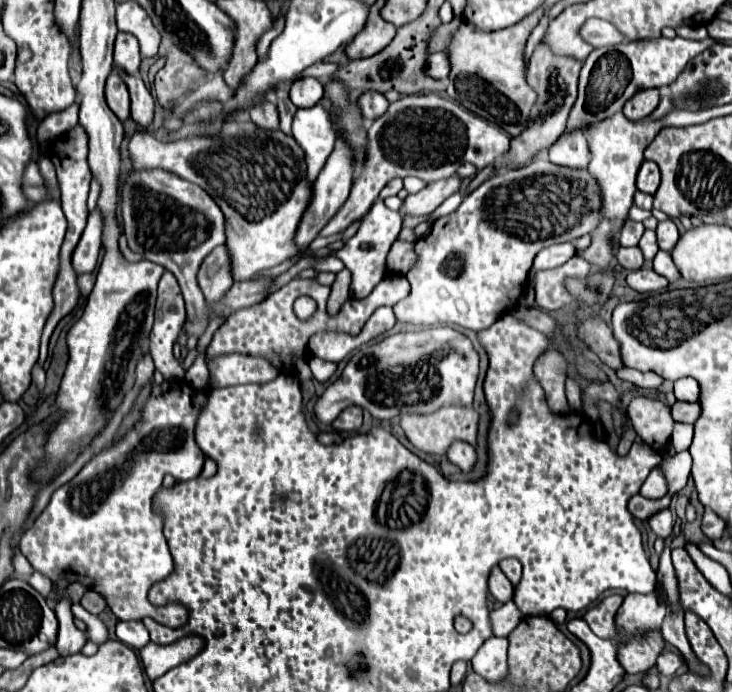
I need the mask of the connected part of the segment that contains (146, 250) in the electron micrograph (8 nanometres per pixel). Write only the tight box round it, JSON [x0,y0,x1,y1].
[121,169,225,337]

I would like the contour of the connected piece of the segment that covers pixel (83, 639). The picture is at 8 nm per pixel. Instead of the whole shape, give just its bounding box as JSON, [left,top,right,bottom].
[55,597,87,655]

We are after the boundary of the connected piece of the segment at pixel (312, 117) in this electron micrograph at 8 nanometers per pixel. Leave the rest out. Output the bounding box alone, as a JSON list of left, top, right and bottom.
[293,103,335,183]

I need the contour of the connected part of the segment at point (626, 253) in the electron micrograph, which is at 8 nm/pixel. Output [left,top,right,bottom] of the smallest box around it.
[617,247,643,271]

